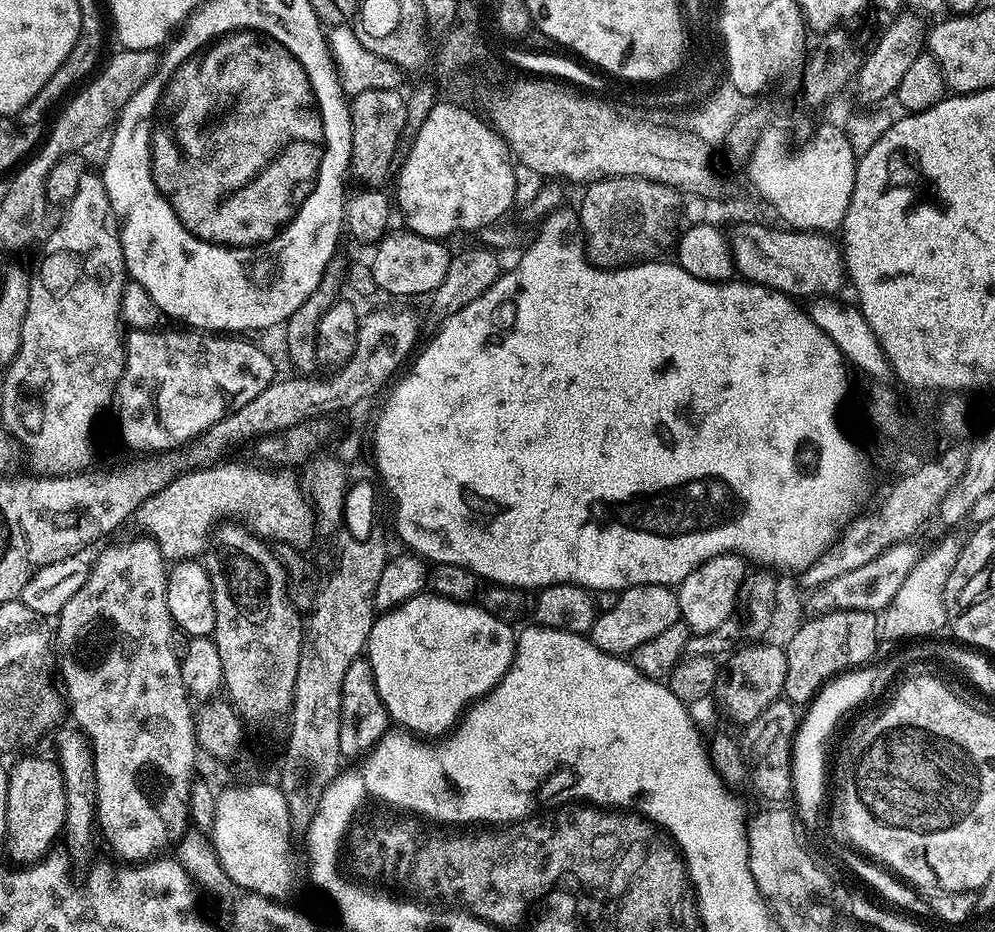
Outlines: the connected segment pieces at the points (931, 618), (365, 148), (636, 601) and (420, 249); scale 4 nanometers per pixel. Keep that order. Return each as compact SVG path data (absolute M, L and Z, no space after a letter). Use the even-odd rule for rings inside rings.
M953 530L944 533L935 541L932 549L921 555L920 561L906 574L906 582L894 594L892 601L882 613L882 636L888 640L915 641L917 638L932 638L940 631L945 631L948 615L944 605L944 591L946 590L946 578L950 578L950 570L954 570L954 562L962 554L964 544L969 538L967 531Z
M397 89L362 90L362 94L351 97L352 113L352 164L360 167L363 183L380 186L387 176L393 175L391 162L402 130L406 126L406 100Z
M643 584L625 588L613 600L616 601L605 612L603 609L597 615L590 633L592 644L611 656L627 657L638 650L642 642L650 642L650 638L662 634L662 630L674 626L674 622L681 619L677 593L666 584Z
M395 230L389 231L384 235L380 241L375 245L374 251L376 253L370 257L370 263L374 270L374 282L377 289L381 293L389 292L389 297L392 298L408 298L404 296L424 296L434 293L436 288L440 287L442 280L446 277L446 272L450 267L450 262L453 258L453 253L448 252L447 243L439 240L431 240L426 238L422 234L417 232L410 232L407 230L401 230L401 232L395 232Z

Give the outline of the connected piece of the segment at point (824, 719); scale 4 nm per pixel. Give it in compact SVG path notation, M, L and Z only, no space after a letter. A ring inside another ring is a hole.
M861 666L833 677L824 684L805 709L806 716L797 725L795 742L792 745L792 790L797 819L816 830L819 827L820 810L826 792L826 744L838 722L848 712L866 701L877 686L879 667Z

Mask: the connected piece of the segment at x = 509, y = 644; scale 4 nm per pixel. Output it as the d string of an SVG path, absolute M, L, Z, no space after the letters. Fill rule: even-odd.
M435 594L415 596L405 604L379 613L370 630L366 659L374 670L374 682L388 711L389 721L420 738L447 737L460 724L470 706L487 696L507 674L518 647L518 636L512 628L509 621L490 615L482 606L472 602L459 604Z

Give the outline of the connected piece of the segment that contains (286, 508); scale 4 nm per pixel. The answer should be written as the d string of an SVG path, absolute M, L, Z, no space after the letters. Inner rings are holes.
M216 462L211 466L200 466L195 470L189 470L187 472L180 473L179 476L176 477L175 480L171 480L169 484L162 490L158 490L156 494L151 496L150 498L146 498L144 502L142 502L139 509L136 511L136 515L134 517L135 523L140 523L140 528L145 537L150 538L157 544L160 548L161 554L163 554L165 561L168 562L181 562L183 560L195 560L197 558L203 557L204 547L208 544L208 531L211 530L212 527L215 526L219 520L226 520L222 522L239 522L243 527L247 528L249 532L260 537L261 540L265 542L279 542L281 544L289 544L290 546L294 546L295 548L299 548L301 550L307 549L307 544L311 542L312 536L315 537L317 535L316 530L316 520L312 514L312 507L308 503L299 483L297 477L292 474L289 474L284 470L269 470L264 466L255 466L256 468L251 468L248 464L221 464L222 462Z

